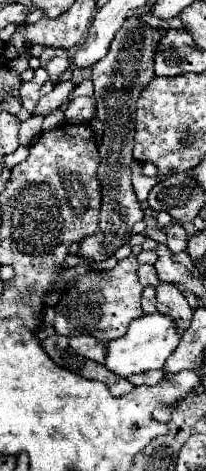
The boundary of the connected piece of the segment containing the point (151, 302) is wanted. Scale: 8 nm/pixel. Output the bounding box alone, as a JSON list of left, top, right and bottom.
[141,286,155,314]

